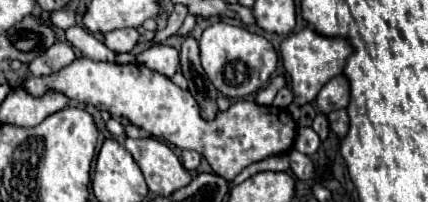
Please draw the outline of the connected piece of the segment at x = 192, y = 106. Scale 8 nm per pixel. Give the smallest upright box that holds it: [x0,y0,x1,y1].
[21,57,297,181]

